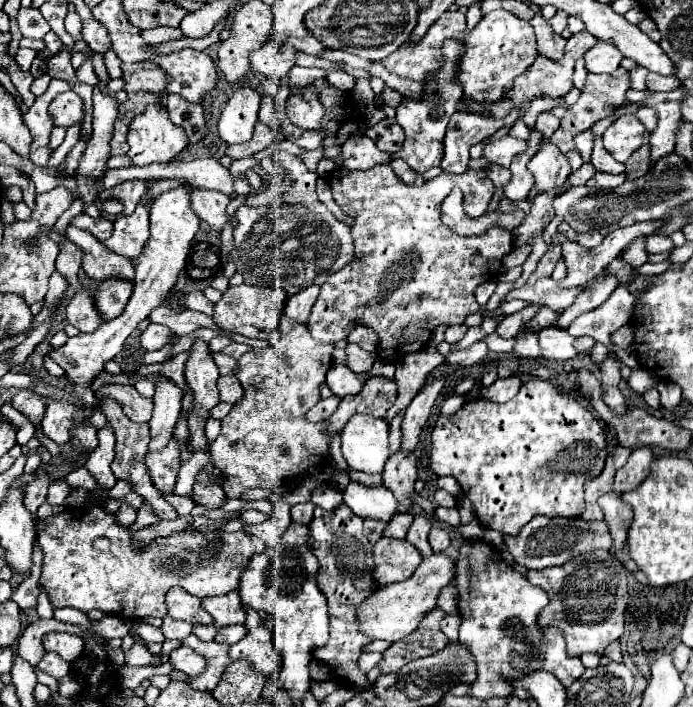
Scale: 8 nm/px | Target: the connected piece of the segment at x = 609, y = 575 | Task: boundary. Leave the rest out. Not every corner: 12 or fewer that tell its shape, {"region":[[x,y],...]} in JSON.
{"region":[[608,551],[528,571],[568,655],[624,633],[626,569]]}

